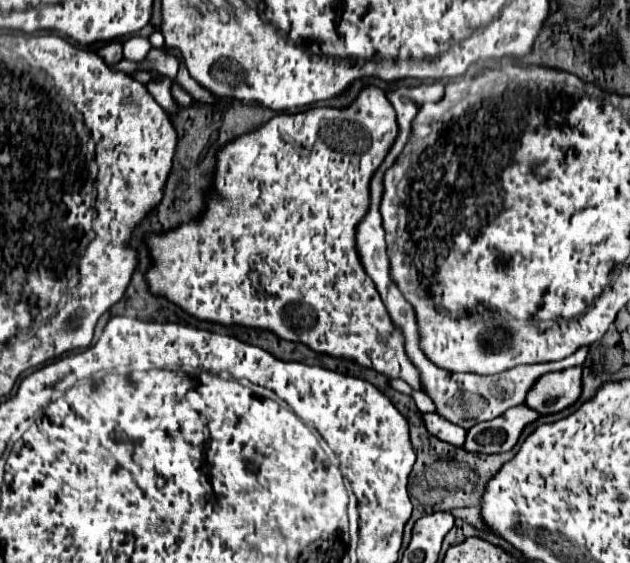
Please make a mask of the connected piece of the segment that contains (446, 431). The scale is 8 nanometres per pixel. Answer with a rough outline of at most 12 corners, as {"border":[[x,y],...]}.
{"border":[[423,414],[427,430],[439,440],[463,446],[463,428],[437,414]]}

